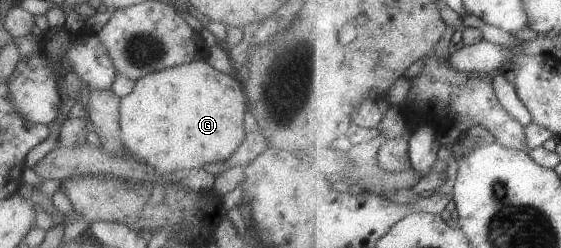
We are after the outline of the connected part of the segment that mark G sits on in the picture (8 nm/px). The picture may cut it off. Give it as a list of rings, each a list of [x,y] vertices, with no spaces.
[[[191,60],[178,66],[154,71],[136,81],[133,91],[120,97],[120,128],[128,153],[161,173],[203,168],[207,163],[228,160],[245,139],[244,119],[248,99],[242,82],[227,70],[214,68],[210,60]]]

